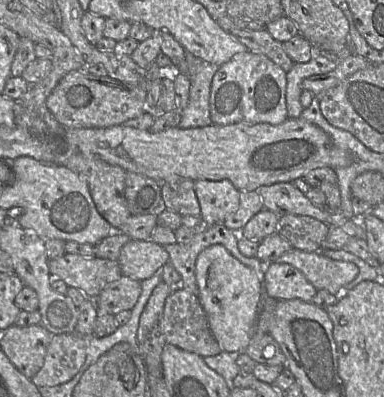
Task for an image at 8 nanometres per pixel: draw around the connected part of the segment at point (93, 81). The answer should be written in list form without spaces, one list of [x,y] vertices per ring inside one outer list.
[[[155,62],[146,69],[144,78],[138,84],[127,84],[112,79],[109,76],[96,76],[87,71],[71,71],[67,73],[47,98],[46,105],[56,120],[66,129],[108,128],[124,125],[126,121],[138,118],[148,111],[146,105],[147,93],[151,83],[156,79],[166,77],[169,67],[160,68]]]

